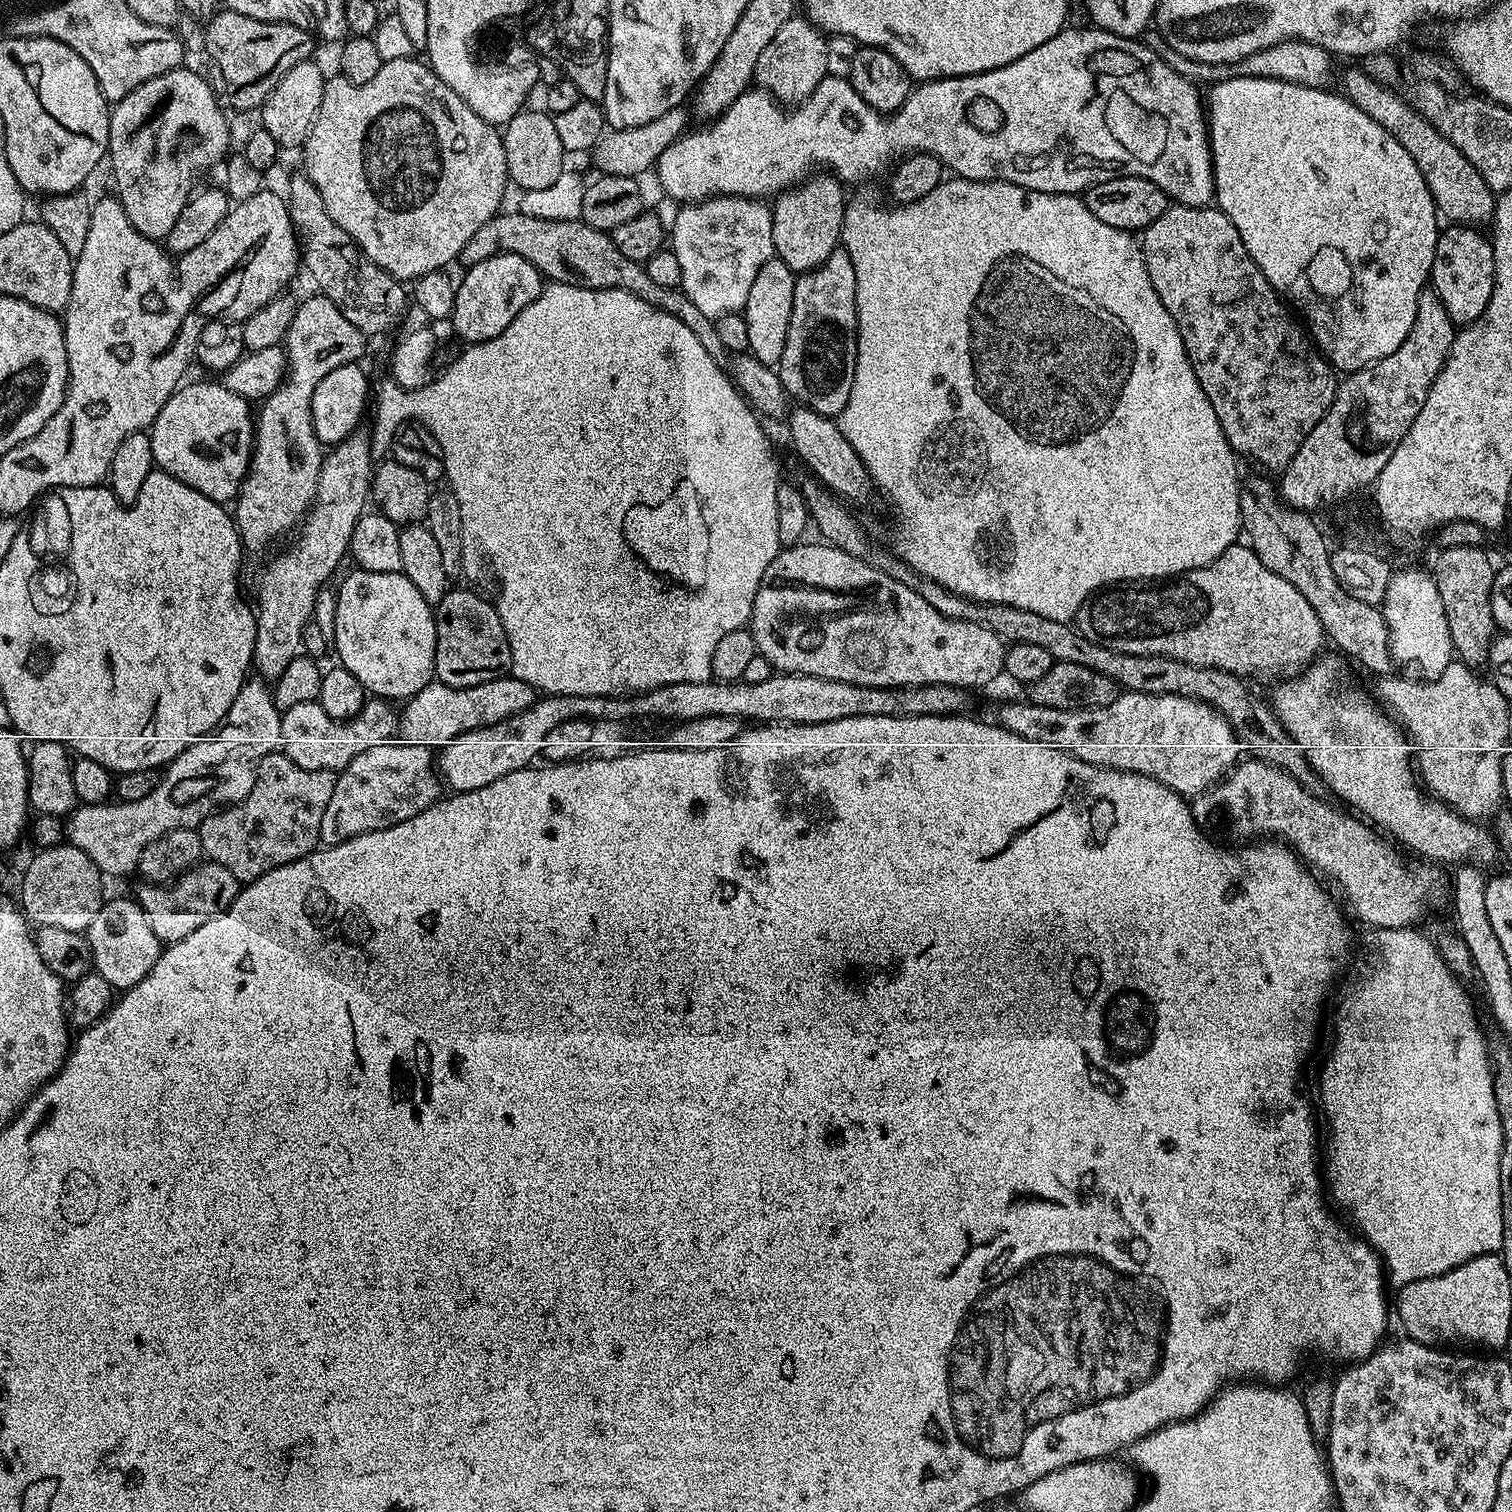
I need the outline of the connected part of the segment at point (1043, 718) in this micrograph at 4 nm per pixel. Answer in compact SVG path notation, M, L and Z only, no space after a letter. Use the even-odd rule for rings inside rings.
M1121 691L1110 706L1074 710L1054 710L1031 702L1004 704L994 720L1022 738L1046 742L1082 762L1152 776L1188 798L1219 783L1240 758L1240 743L1227 717L1201 700L1176 694Z

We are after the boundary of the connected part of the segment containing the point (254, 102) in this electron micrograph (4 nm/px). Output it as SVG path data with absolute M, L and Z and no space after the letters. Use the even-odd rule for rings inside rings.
M227 10L217 11L207 24L204 48L220 71L220 80L224 83L222 100L229 109L232 107L240 112L252 112L256 108L257 111L276 89L280 79L294 70L298 62L313 55L313 33L293 24L262 22L258 18L246 18L246 14Z

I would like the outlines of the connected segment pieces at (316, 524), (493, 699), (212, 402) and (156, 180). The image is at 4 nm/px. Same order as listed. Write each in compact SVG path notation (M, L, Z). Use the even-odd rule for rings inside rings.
M353 434L347 436L340 444L335 445L325 455L324 465L320 467L320 477L316 487L316 497L312 500L312 507L308 509L302 523L299 525L300 537L289 546L285 552L280 552L264 568L260 581L256 584L256 600L254 611L256 614L256 641L252 663L255 671L265 681L275 682L282 670L290 666L296 656L301 655L304 629L313 619L315 599L321 589L329 582L328 578L337 575L339 562L344 556L349 555L348 543L354 534L354 526L358 518L366 511L366 501L370 496L370 485L374 471L374 455L372 445L367 435Z
M511 674L469 688L433 682L403 701L398 712L398 732L405 744L439 750L470 730L494 726L526 710L537 699L535 688Z
M222 382L187 384L177 387L150 429L155 467L206 494L206 498L231 501L239 493L252 462L253 405L234 390L226 390Z
M181 66L142 82L126 98L115 101L108 114L108 154L107 163L112 163L114 189L126 218L146 238L162 242L170 234L182 206L186 206L193 195L196 183L229 155L228 120L221 101L212 93L212 88L188 66Z

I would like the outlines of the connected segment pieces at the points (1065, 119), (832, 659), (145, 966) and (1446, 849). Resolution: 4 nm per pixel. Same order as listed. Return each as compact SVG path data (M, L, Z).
M1066 26L1054 38L1042 42L1030 54L1022 54L1014 62L989 72L979 72L973 76L955 76L945 80L930 80L913 87L906 102L896 112L876 112L862 98L858 98L858 90L843 75L829 74L808 95L808 98L795 105L783 116L781 105L775 96L763 90L743 92L731 106L711 121L709 128L700 128L697 132L688 130L669 146L654 165L654 173L660 179L664 192L672 200L680 200L681 205L694 204L707 200L710 196L751 196L753 198L772 198L781 192L803 181L813 171L812 164L825 164L825 169L845 185L851 186L859 180L868 180L875 172L880 172L884 164L891 165L905 153L925 152L937 156L949 173L955 174L961 180L1004 180L1007 184L1017 184L1035 192L1053 192L1054 194L1080 194L1092 187L1093 184L1104 183L1117 176L1137 176L1148 179L1165 192L1169 201L1202 208L1213 203L1216 195L1216 183L1212 177L1212 146L1208 143L1208 122L1206 119L1206 104L1202 92L1195 88L1191 79L1172 69L1160 56L1155 47L1147 48L1140 44L1139 39L1119 36L1095 26L1088 28L1072 28Z
M801 542L777 551L774 559L766 566L766 574L762 574L758 594L754 594L750 631L756 643L757 653L765 656L772 663L773 669L777 673L830 678L838 682L850 682L858 686L878 686L879 688L910 688L918 684L952 684L956 688L965 690L980 688L983 684L988 684L991 680L996 680L1002 676L1006 644L993 632L986 630L986 626L946 618L942 614L938 614L938 610L934 610L934 606L930 606L930 602L926 602L926 598L922 598L917 592L910 590L910 586L902 586L882 570L878 570L858 558L850 558L850 554L838 550L832 544L808 543Z
M105 899L94 922L90 922L86 935L94 971L102 974L102 978L106 978L114 990L138 986L138 982L142 982L142 978L154 970L162 951L158 934L150 930L150 922L146 922L146 914L135 899Z
M1321 655L1299 674L1281 679L1284 681L1273 690L1272 700L1270 699L1271 709L1289 732L1290 738L1301 747L1308 759L1308 766L1319 776L1319 781L1337 796L1337 801L1345 800L1340 802L1345 805L1353 804L1348 806L1355 809L1365 821L1381 829L1388 828L1388 834L1405 849L1413 848L1420 855L1417 857L1427 858L1432 862L1445 860L1451 866L1468 861L1479 866L1494 863L1496 852L1498 856L1495 835L1489 829L1487 832L1486 829L1479 828L1476 825L1479 823L1471 822L1453 812L1435 796L1426 795L1414 767L1414 749L1403 727L1371 695L1368 697L1366 693L1360 692L1357 696L1344 696L1351 690L1352 684L1347 680L1345 661L1339 655L1336 656Z

